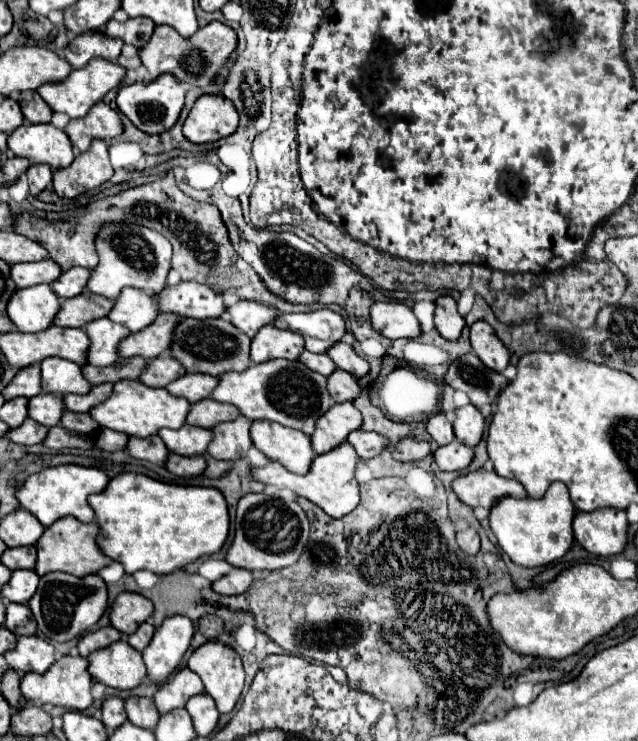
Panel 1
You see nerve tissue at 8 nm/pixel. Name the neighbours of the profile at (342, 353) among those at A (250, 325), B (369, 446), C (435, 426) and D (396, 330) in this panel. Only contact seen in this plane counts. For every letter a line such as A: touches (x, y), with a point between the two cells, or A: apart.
A: apart
B: apart
C: apart
D: apart

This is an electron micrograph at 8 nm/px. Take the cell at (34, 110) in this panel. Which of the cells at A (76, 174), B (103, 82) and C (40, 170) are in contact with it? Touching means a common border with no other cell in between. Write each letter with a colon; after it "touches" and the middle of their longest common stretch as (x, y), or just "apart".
A: apart
B: touches (44, 101)
C: apart

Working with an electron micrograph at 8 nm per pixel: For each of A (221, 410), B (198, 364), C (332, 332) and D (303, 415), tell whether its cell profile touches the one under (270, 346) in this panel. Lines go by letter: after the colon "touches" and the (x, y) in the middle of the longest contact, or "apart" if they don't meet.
A: apart
B: touches (249, 351)
C: touches (292, 331)
D: touches (274, 359)

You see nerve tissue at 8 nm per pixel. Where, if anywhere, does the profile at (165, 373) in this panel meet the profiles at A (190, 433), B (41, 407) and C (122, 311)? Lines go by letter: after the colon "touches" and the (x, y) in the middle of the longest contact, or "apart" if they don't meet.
A: apart
B: apart
C: apart

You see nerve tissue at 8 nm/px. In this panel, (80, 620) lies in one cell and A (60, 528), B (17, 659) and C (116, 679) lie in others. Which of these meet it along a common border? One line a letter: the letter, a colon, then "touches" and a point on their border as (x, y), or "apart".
A: touches (68, 573)
B: touches (45, 638)
C: apart

